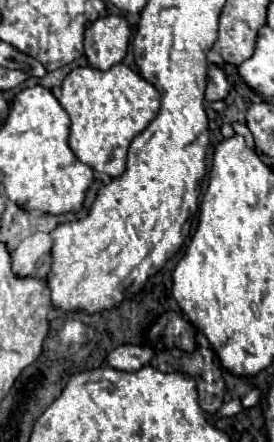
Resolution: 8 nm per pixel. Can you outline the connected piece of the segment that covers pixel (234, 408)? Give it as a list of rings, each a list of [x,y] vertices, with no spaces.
[[[232,399],[232,400],[234,401],[224,403],[221,409],[215,415],[212,416],[212,419],[216,420],[222,417],[232,417],[241,412],[243,407],[240,399]]]

